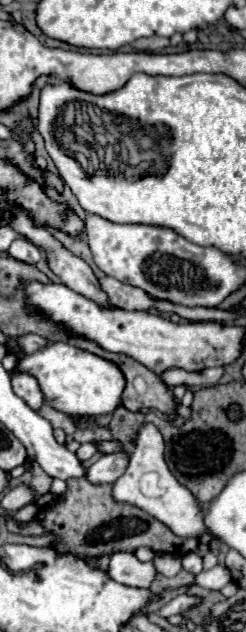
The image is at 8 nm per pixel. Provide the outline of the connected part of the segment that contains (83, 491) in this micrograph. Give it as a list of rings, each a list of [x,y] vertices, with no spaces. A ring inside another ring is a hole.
[[[68,480],[68,492],[60,496],[60,502],[52,508],[40,510],[36,520],[58,536],[54,544],[60,552],[74,552],[80,558],[96,558],[100,554],[112,554],[116,550],[134,552],[140,546],[148,546],[154,552],[168,552],[184,556],[198,550],[196,538],[180,538],[166,524],[160,524],[154,516],[148,516],[134,504],[120,504],[112,500],[112,488],[108,484],[94,486],[88,480]]]

